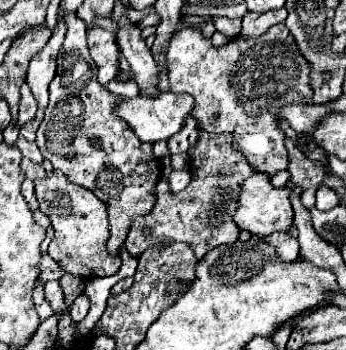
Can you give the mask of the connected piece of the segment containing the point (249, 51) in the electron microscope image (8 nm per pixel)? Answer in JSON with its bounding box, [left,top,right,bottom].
[170,24,312,176]

